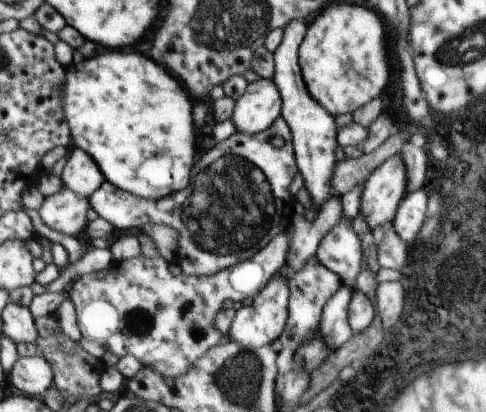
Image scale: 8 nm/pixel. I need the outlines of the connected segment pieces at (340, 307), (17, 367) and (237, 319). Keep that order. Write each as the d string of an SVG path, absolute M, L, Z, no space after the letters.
M342 283L327 302L326 308L323 309L319 332L331 352L334 352L339 346L344 346L354 335L347 319L354 290L356 290L354 285Z
M20 357L10 372L10 384L28 396L42 396L52 386L52 368L42 357Z
M274 273L266 286L253 297L252 304L241 305L236 309L228 332L229 339L239 342L248 350L256 350L264 344L272 344L272 340L277 340L286 328L287 318L290 316L290 296L289 279Z

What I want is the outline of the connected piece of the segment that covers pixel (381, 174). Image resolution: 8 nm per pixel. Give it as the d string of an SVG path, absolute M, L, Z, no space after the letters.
M400 155L386 159L365 180L361 192L361 215L377 234L392 226L407 194L407 172Z

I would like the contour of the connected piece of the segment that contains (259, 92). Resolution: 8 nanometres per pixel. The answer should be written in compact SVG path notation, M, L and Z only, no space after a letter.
M259 78L248 83L247 89L235 100L231 119L238 133L253 135L268 132L282 116L282 94L273 79Z

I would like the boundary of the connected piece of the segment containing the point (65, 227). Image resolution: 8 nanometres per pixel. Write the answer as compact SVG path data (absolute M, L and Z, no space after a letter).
M62 186L52 195L45 196L39 208L40 230L52 229L76 238L80 230L88 224L86 212L91 207L90 200L76 191Z

